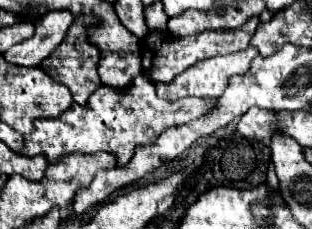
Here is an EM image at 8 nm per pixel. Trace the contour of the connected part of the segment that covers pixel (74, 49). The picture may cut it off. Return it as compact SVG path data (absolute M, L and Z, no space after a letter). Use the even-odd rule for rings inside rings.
M81 16L77 22L71 24L65 40L61 42L61 46L51 52L43 62L41 62L41 68L43 72L47 72L53 80L57 80L59 84L67 86L71 90L71 96L77 104L87 104L91 92L95 92L95 88L99 88L101 80L99 80L99 74L97 74L97 62L99 62L99 50L95 46L89 44L87 40L87 34L85 34L85 26L91 24L93 18L89 16Z

